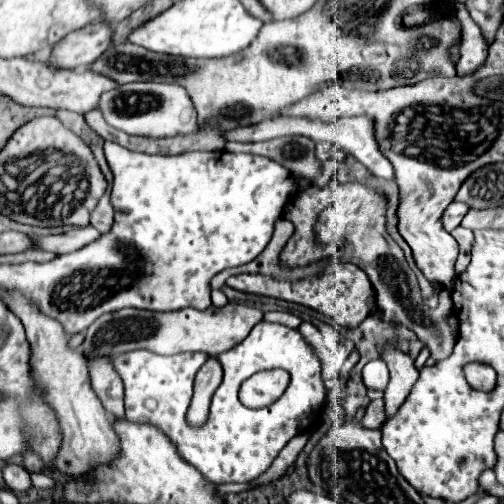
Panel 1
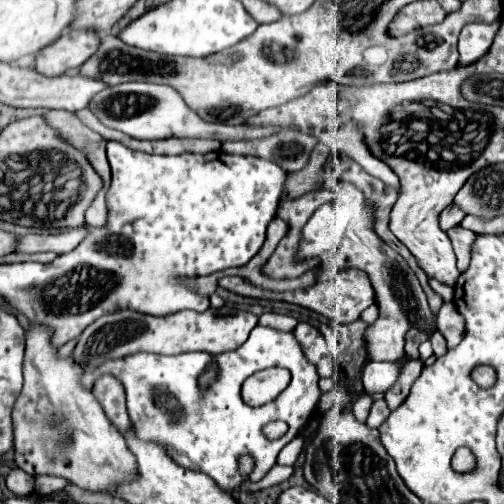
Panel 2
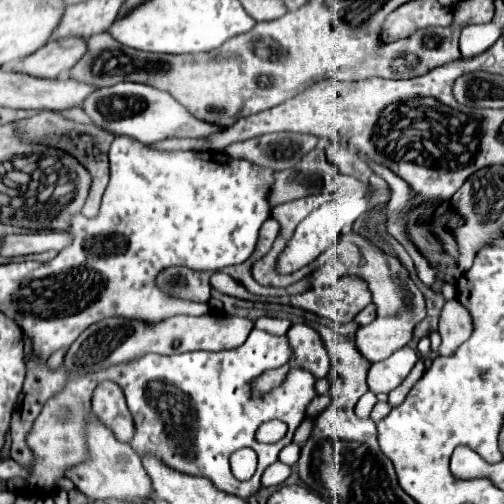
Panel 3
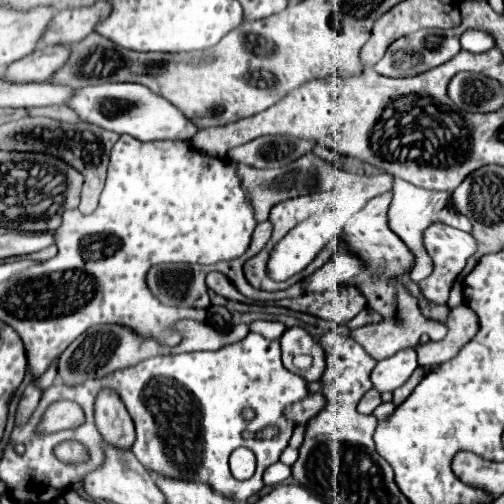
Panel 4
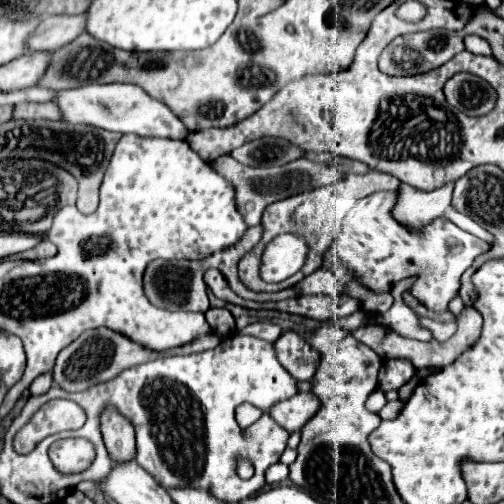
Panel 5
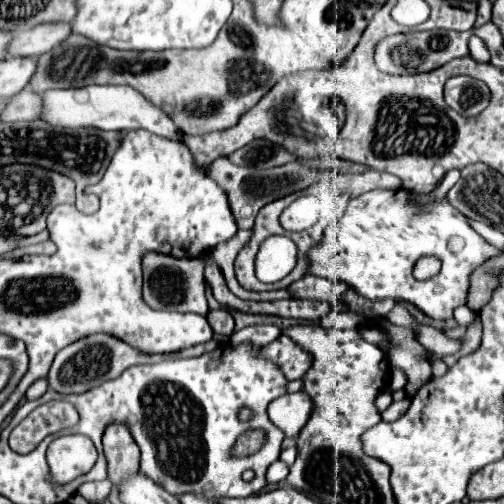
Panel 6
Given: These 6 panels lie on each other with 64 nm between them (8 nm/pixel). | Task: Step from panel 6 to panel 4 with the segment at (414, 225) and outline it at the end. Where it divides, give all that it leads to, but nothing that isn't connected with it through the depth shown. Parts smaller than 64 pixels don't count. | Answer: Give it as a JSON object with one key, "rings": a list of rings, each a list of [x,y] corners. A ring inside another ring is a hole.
{"rings":[[[390,188],[384,194],[372,198],[360,212],[356,212],[348,220],[348,224],[344,226],[342,238],[352,246],[352,250],[360,258],[364,258],[380,274],[384,274],[384,276],[402,276],[406,270],[410,270],[414,266],[414,258],[412,258],[410,250],[404,246],[404,242],[386,224],[386,210],[388,210],[388,204],[390,204],[392,196],[393,192]],[[436,222],[436,224],[432,224],[432,226],[428,226],[424,230],[424,248],[430,254],[430,258],[434,260],[434,272],[432,272],[430,278],[426,278],[426,280],[420,282],[422,294],[430,302],[446,304],[448,302],[448,294],[450,294],[450,288],[452,288],[456,276],[462,272],[462,268],[466,264],[466,258],[476,250],[476,244],[474,244],[474,240],[472,240],[470,234],[466,234],[462,230],[456,230],[452,226],[446,226],[442,222]]]}

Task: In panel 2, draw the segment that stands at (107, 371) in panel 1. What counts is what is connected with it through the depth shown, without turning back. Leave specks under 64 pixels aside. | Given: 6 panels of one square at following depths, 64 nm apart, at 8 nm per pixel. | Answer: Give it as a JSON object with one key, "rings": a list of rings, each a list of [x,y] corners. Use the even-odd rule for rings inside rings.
{"rings":[[[102,374],[94,382],[92,392],[98,398],[100,406],[104,408],[110,422],[118,430],[124,430],[124,428],[130,426],[130,418],[128,418],[128,412],[126,412],[126,400],[124,400],[124,386],[120,384],[120,380],[116,380],[114,376]]]}

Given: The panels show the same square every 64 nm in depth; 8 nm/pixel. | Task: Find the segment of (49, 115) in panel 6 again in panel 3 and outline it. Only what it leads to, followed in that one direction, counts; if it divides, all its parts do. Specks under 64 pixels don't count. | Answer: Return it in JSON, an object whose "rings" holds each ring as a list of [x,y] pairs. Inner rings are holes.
{"rings":[[[120,82],[116,86],[98,88],[84,100],[82,108],[100,128],[130,136],[142,144],[152,144],[164,138],[184,138],[184,136],[208,138],[224,130],[222,126],[196,120],[196,116],[192,116],[178,100],[174,100],[172,94],[138,82]]]}

